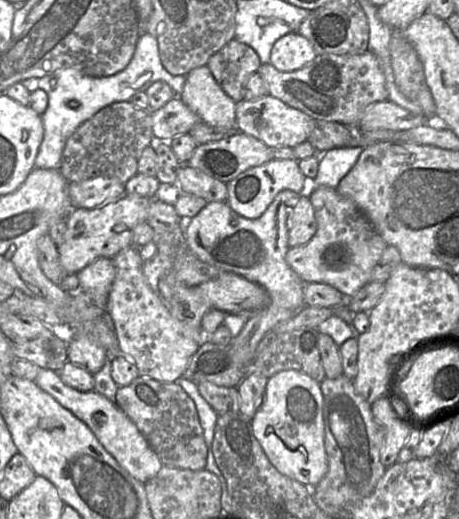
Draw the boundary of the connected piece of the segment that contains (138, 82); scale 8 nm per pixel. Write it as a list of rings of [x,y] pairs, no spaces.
[[[146,32],[141,33],[134,55],[127,67],[114,75],[90,77],[76,69],[65,68],[56,70],[44,77],[21,81],[21,84],[30,93],[41,89],[48,96],[47,109],[41,115],[44,136],[35,159],[34,168],[59,170],[66,142],[80,125],[112,103],[129,101],[133,95],[146,91],[156,81],[166,82],[174,91],[175,96],[178,96],[183,91],[186,76],[172,75],[164,68],[160,60],[157,40]]]

